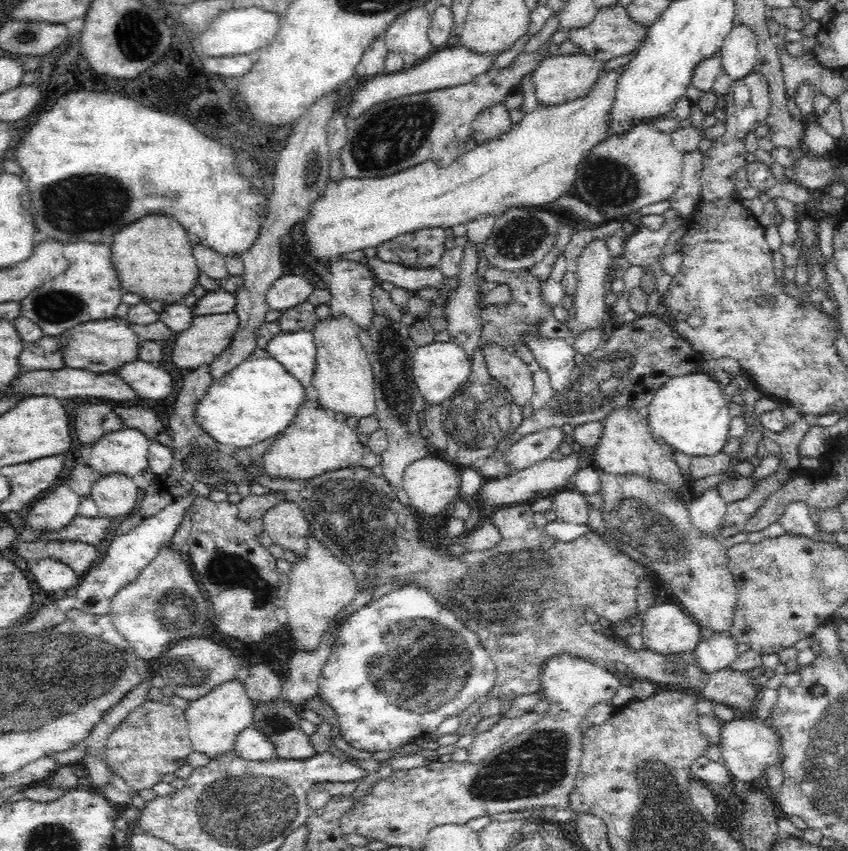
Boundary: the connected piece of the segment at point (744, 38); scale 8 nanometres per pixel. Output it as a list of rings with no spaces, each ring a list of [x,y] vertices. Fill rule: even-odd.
[[[744,24],[732,27],[718,52],[723,70],[732,81],[743,79],[753,72],[757,44],[757,34],[751,28]]]

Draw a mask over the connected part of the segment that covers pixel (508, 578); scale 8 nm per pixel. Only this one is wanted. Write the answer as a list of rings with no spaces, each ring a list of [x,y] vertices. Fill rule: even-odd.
[[[258,464],[257,475],[253,478],[271,491],[284,492],[285,500],[296,503],[307,516],[313,535],[332,552],[336,559],[348,564],[356,577],[359,589],[376,589],[397,578],[397,586],[420,585],[426,587],[442,606],[452,611],[461,622],[480,636],[486,653],[492,658],[497,670],[496,684],[492,698],[514,701],[517,697],[541,692],[541,675],[545,663],[558,654],[570,654],[584,658],[592,663],[612,662],[617,666],[630,668],[634,676],[646,681],[675,685],[681,683],[688,691],[696,691],[702,700],[714,704],[727,705],[737,716],[754,716],[762,687],[749,672],[726,668],[714,674],[705,674],[698,667],[693,652],[680,652],[661,656],[650,649],[634,651],[630,646],[614,637],[596,632],[592,624],[585,621],[584,610],[592,610],[598,617],[611,623],[624,621],[637,614],[638,584],[646,574],[644,566],[632,560],[622,547],[604,543],[599,535],[588,531],[570,542],[564,542],[546,533],[544,527],[534,524],[535,512],[530,504],[504,505],[488,516],[498,528],[502,539],[493,547],[483,551],[465,551],[459,556],[451,556],[430,548],[420,538],[418,514],[404,506],[396,497],[396,488],[379,473],[377,469],[348,467],[323,472],[309,479],[272,479]]]

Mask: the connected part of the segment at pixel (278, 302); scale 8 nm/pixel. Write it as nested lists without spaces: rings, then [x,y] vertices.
[[[286,274],[273,281],[274,284],[268,288],[266,294],[269,310],[288,310],[307,302],[307,298],[316,290],[312,282],[299,275]]]

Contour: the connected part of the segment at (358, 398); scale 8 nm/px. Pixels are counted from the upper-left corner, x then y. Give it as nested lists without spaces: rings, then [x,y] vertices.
[[[346,315],[319,320],[313,326],[312,334],[317,353],[311,387],[321,406],[359,419],[374,415],[376,403],[373,368],[357,335],[354,321]]]

